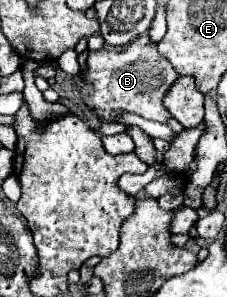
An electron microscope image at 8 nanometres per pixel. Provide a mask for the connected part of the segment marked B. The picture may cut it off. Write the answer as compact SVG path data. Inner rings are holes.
M139 36L135 38L135 42L129 42L125 48L127 50L121 52L99 50L95 54L88 55L86 68L79 73L81 80L75 84L82 100L92 111L99 114L103 122L109 122L109 116L119 110L135 112L149 120L167 122L171 114L163 108L161 100L179 74L165 58L159 56L149 36Z

